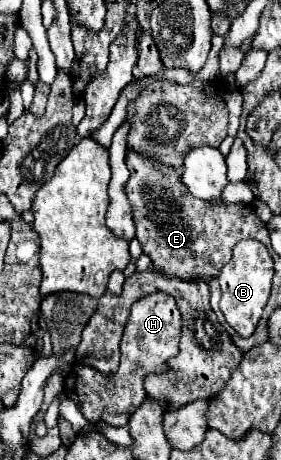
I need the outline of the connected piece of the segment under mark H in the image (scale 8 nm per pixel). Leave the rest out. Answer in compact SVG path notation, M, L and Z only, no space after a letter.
M153 293L147 295L143 299L139 299L137 303L133 303L131 307L131 315L127 319L127 325L123 329L123 339L121 339L121 367L113 377L105 377L101 373L97 373L95 369L89 369L85 365L75 365L69 375L65 377L65 395L75 401L75 405L79 407L79 411L89 419L89 421L105 421L107 425L119 427L125 425L127 419L133 415L135 407L141 405L141 401L147 397L145 389L143 389L143 379L147 373L151 371L165 371L169 369L169 359L177 355L177 341L181 337L181 315L177 313L177 303L173 301L173 297L165 295L165 293Z

